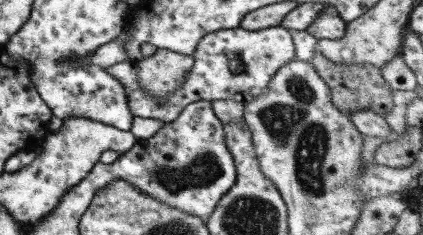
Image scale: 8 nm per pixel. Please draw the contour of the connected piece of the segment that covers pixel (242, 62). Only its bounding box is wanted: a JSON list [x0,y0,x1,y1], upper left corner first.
[104,25,295,124]

